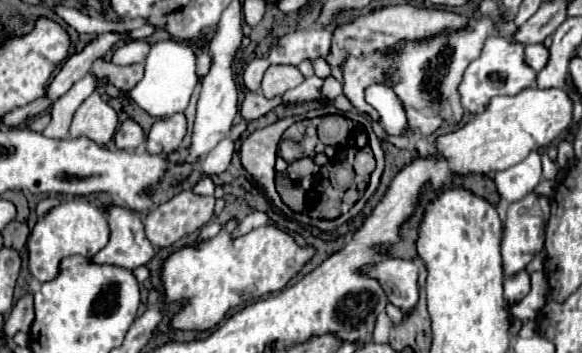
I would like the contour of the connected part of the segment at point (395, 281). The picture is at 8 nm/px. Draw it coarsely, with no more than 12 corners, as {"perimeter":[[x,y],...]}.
{"perimeter":[[382,259],[364,271],[376,277],[392,305],[418,305],[418,267]]}

